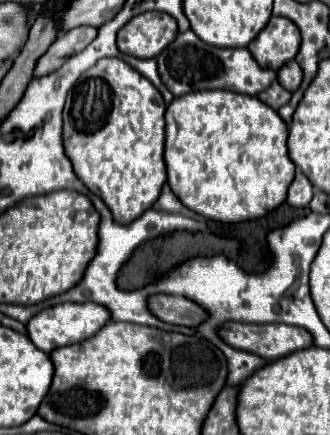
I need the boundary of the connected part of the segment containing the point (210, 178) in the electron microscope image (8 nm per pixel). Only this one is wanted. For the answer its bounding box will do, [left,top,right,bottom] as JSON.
[164,90,294,222]

